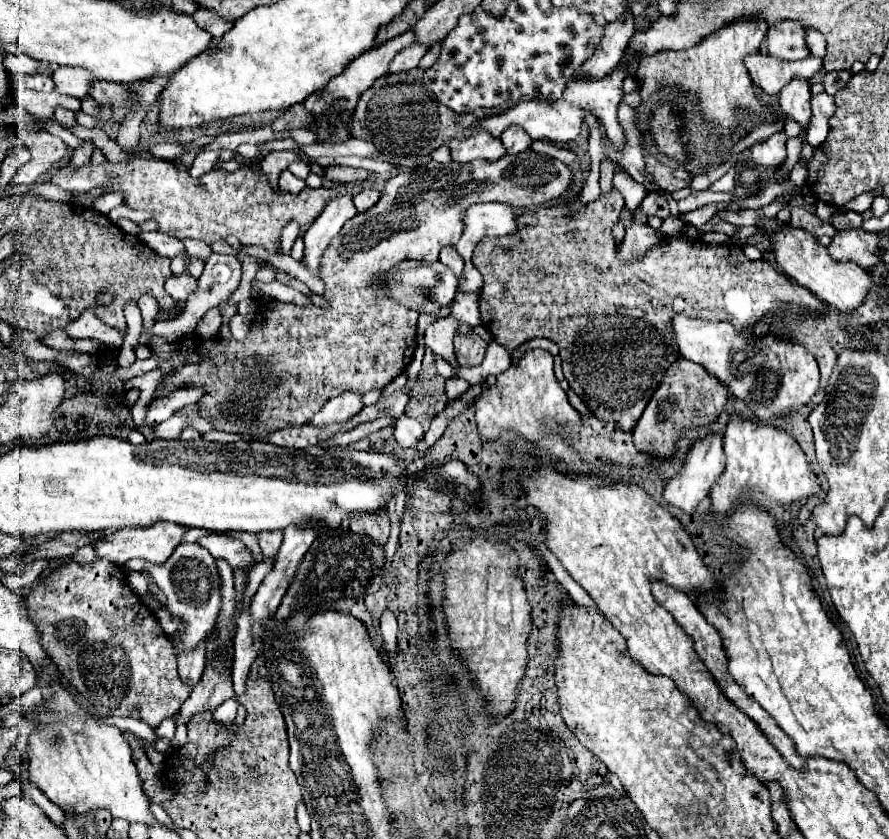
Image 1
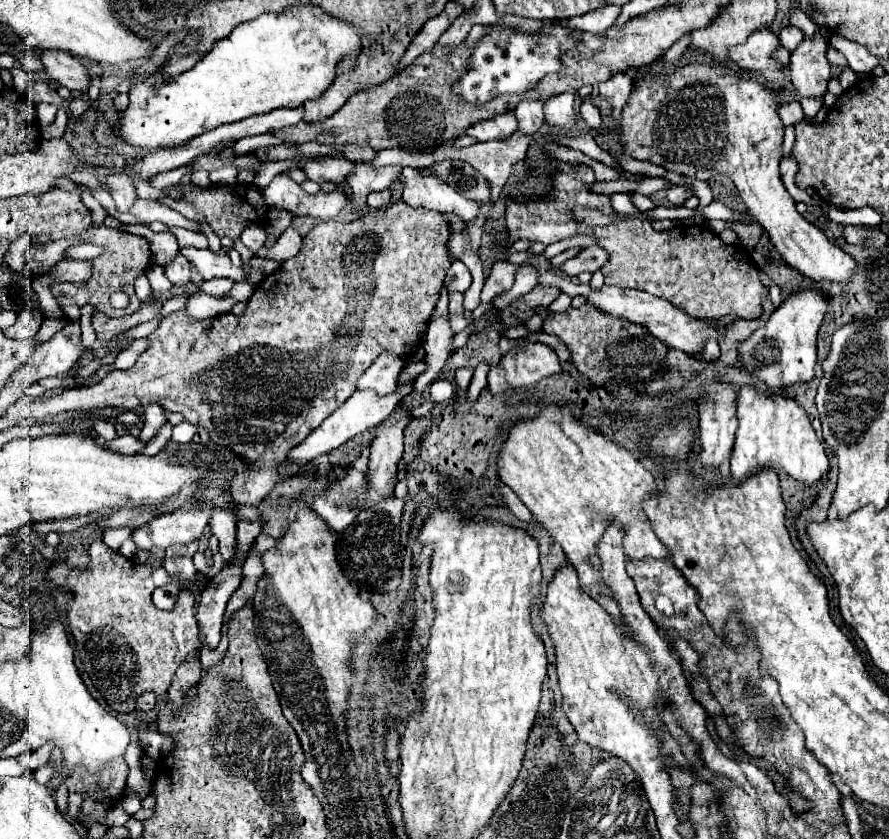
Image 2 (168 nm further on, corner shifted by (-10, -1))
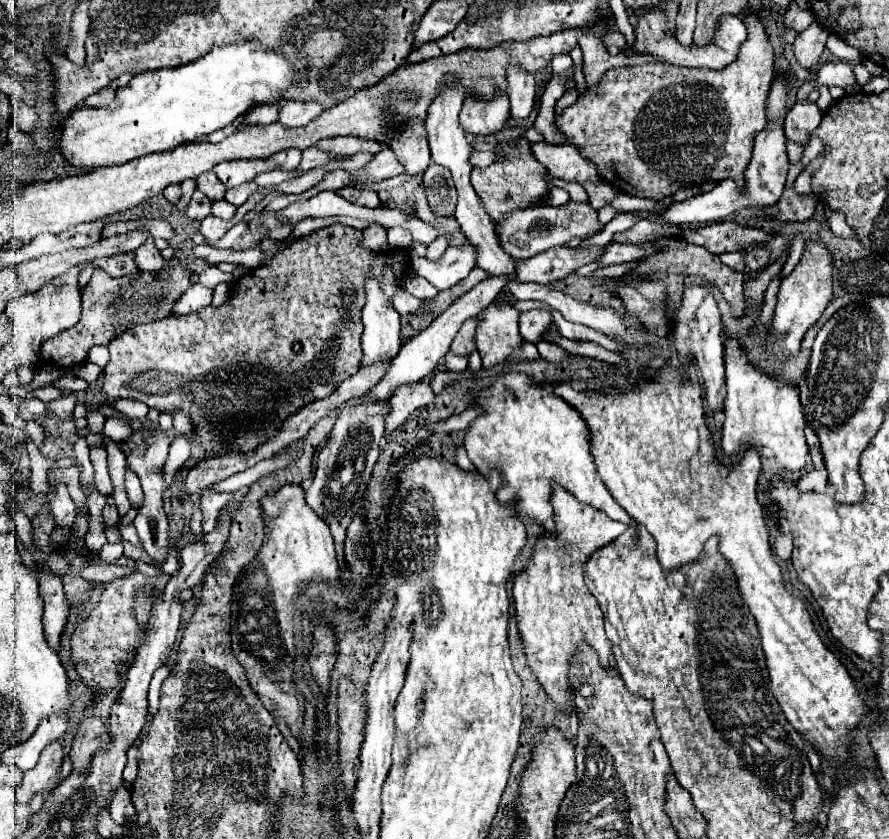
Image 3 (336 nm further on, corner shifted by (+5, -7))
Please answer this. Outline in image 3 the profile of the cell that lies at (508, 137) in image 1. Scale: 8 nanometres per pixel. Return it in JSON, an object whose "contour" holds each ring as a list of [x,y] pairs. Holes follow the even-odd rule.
{"contour":[[[512,68],[512,76],[508,76],[508,98],[510,98],[510,116],[514,120],[526,120],[534,108],[534,100],[536,100],[536,80],[534,76],[528,76],[526,72],[516,72],[516,68]]]}

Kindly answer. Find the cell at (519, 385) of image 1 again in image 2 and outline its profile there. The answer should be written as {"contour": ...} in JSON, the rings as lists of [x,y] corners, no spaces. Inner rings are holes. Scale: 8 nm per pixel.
{"contour":[[[527,342],[521,348],[513,348],[501,356],[501,360],[489,370],[489,390],[493,394],[537,386],[539,380],[561,372],[561,364],[557,354],[541,344]]]}

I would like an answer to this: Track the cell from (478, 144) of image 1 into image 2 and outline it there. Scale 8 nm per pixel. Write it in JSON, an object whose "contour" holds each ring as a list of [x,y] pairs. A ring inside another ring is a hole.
{"contour":[[[515,112],[511,114],[499,114],[499,118],[487,118],[487,122],[477,122],[467,130],[469,136],[487,142],[487,140],[505,140],[509,138],[517,128]]]}

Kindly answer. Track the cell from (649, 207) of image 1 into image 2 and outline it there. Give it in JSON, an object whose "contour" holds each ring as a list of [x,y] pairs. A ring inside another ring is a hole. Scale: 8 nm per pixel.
{"contour":[[[674,185],[666,190],[667,198],[674,206],[682,206],[685,200],[693,196],[690,186]]]}

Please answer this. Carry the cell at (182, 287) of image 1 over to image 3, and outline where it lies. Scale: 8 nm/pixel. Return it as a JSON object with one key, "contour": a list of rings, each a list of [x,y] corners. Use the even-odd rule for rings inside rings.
{"contour":[[[146,238],[146,242],[134,254],[136,254],[136,266],[142,272],[160,272],[166,266],[166,260],[154,246],[154,238]]]}

